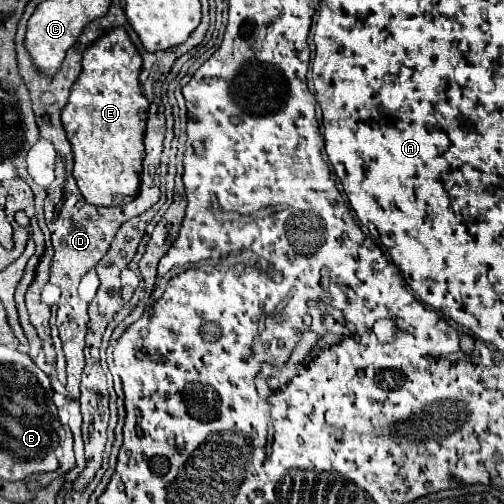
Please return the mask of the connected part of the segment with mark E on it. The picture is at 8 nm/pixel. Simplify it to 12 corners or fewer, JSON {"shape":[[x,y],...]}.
{"shape":[[123,27],[83,53],[61,113],[91,205],[139,191],[149,109]]}

